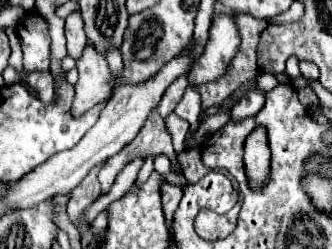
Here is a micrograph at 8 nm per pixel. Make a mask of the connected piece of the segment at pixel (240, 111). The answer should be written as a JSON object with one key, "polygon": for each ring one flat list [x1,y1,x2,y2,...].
{"polygon":[[260,90,250,92,244,96,234,108,232,108,232,118,246,118,256,114,265,104,265,94]]}

